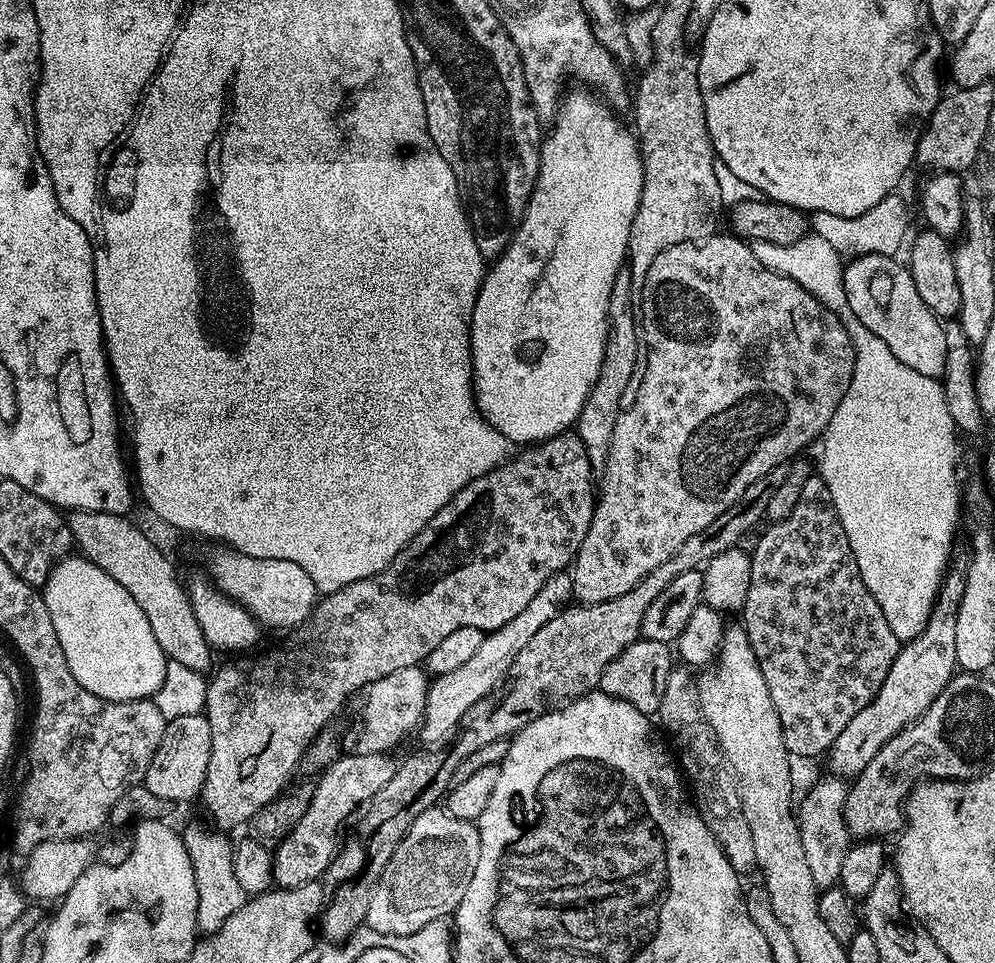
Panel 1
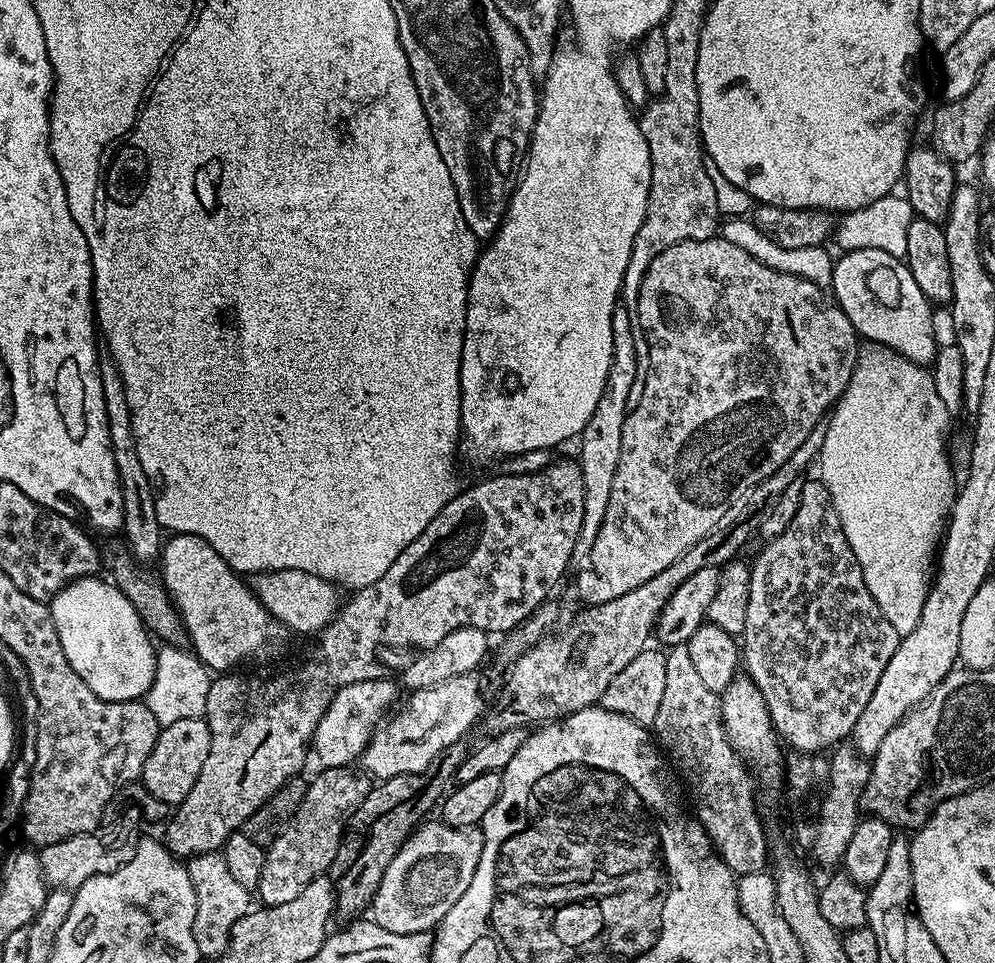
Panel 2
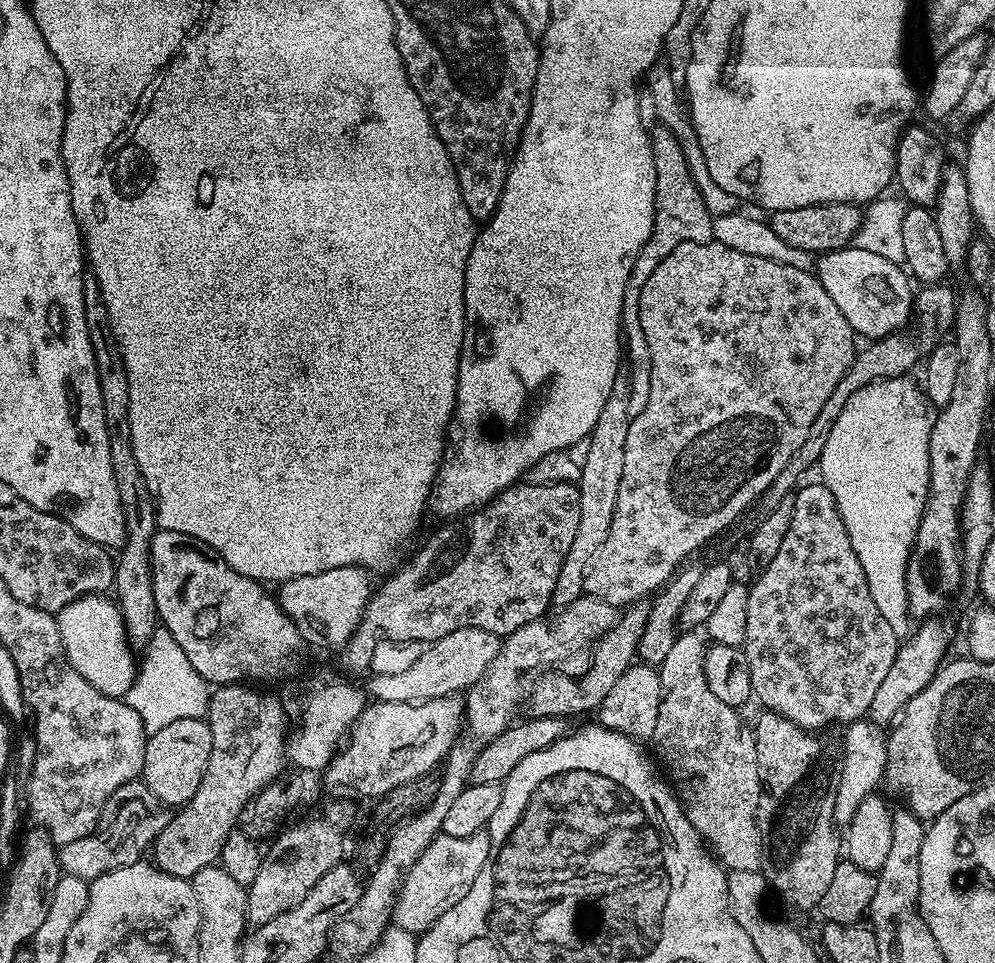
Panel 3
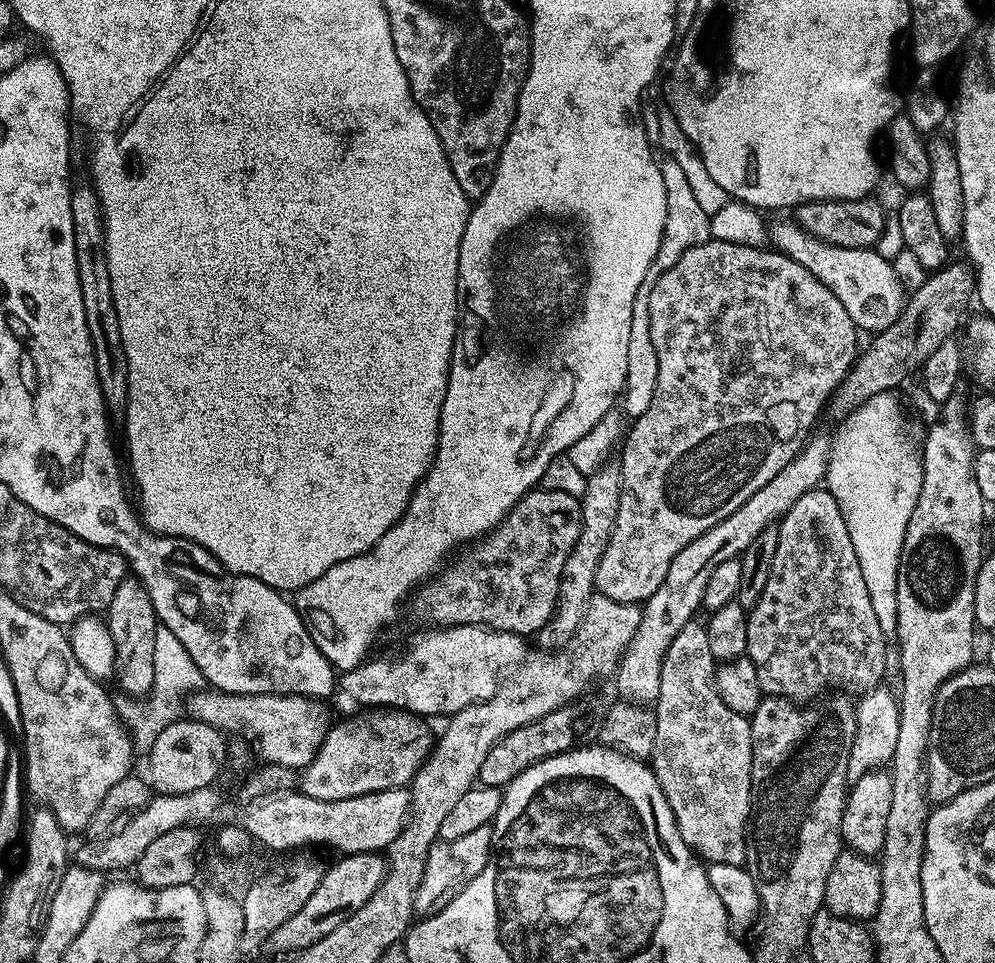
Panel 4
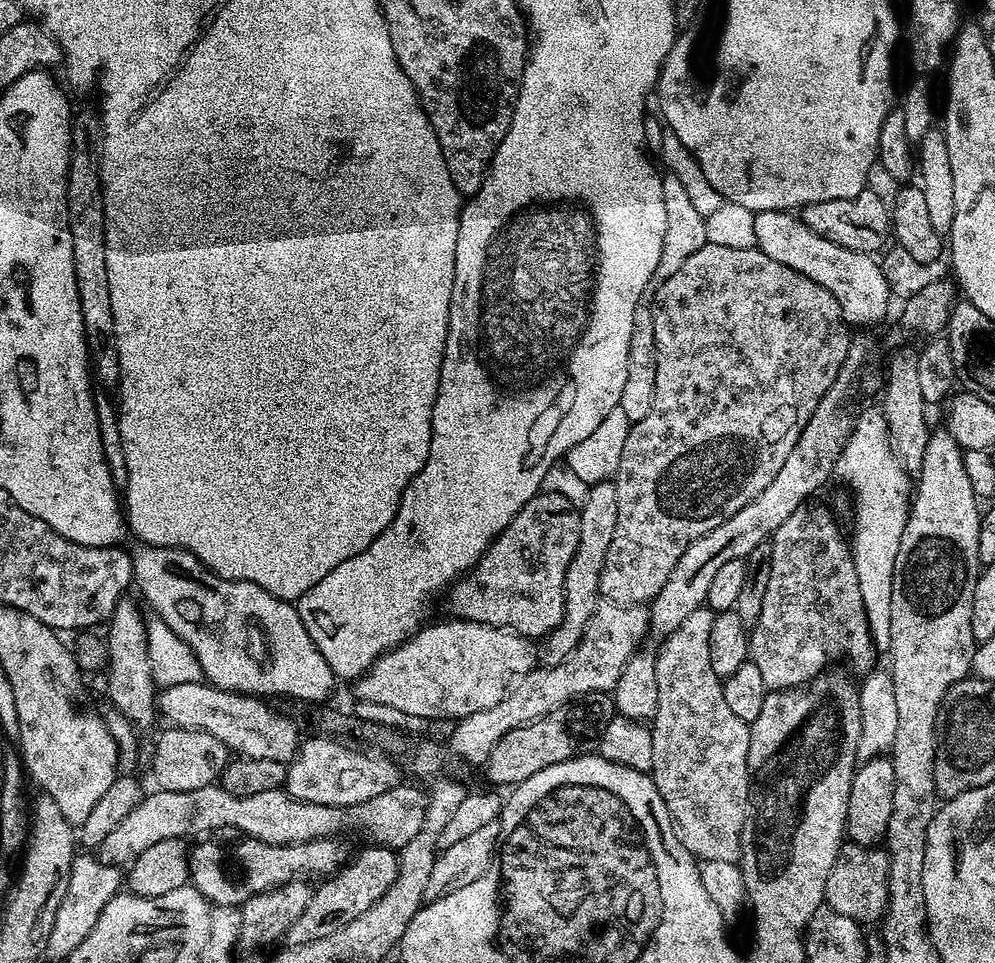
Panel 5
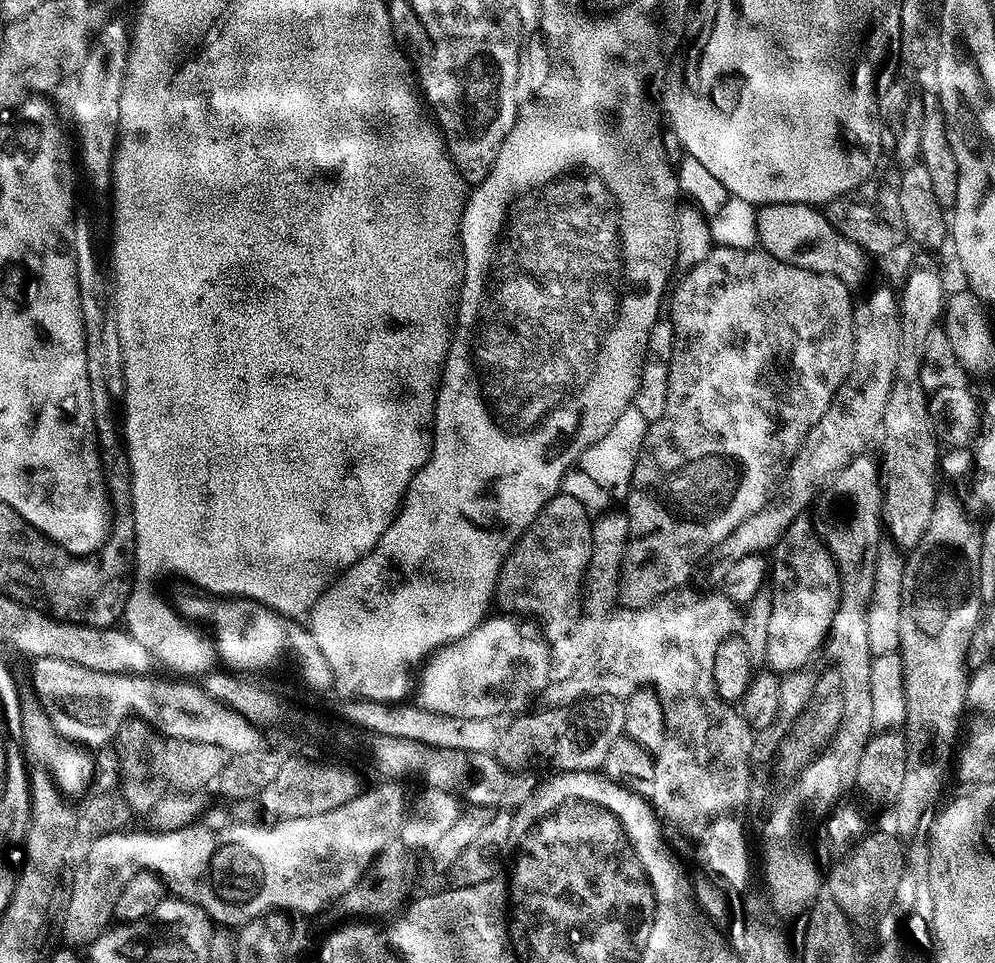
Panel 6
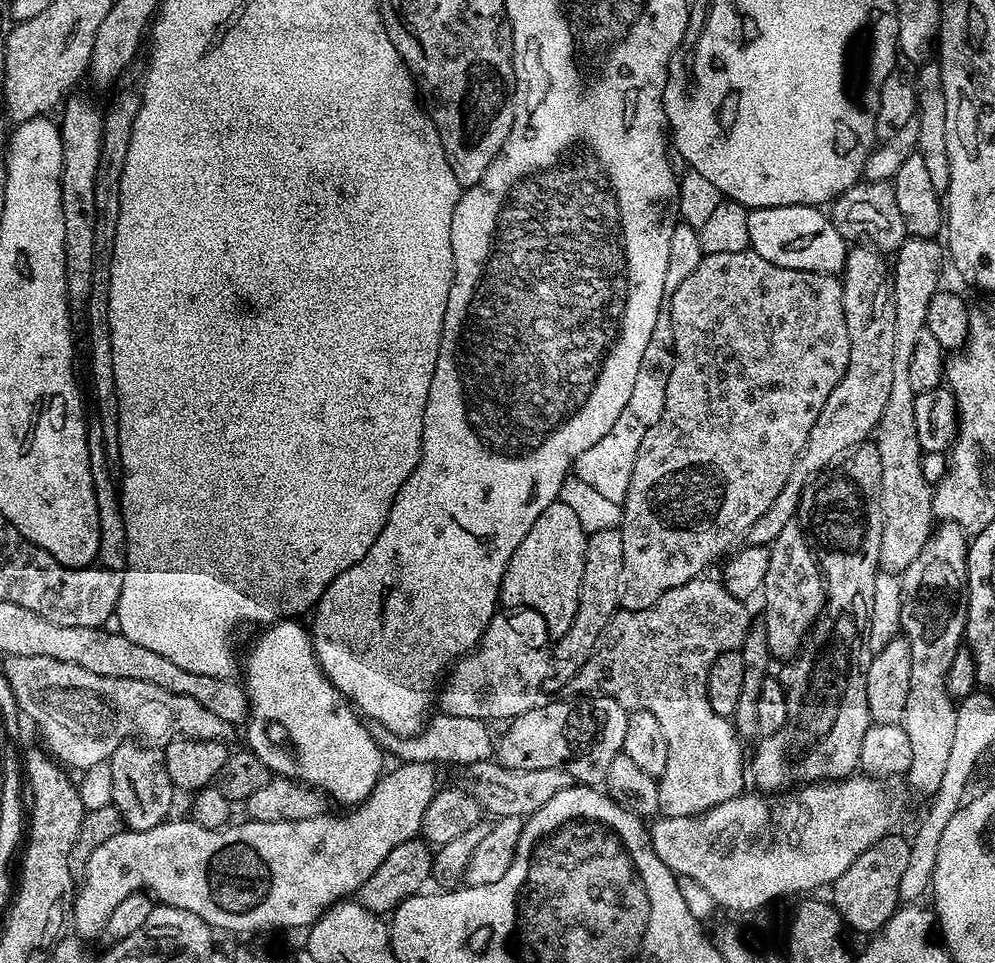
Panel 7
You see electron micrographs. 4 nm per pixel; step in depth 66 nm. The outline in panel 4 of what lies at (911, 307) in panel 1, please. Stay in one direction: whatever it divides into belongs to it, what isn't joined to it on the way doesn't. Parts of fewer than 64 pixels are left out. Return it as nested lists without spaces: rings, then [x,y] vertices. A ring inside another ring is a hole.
[[[794,222],[780,224],[770,232],[775,247],[794,262],[806,266],[818,282],[822,282],[835,294],[838,302],[846,306],[846,314],[855,322],[857,329],[875,334],[886,330],[900,316],[906,303],[906,291],[900,285],[900,276],[895,272],[893,261],[880,257],[872,248],[839,248],[823,244],[818,238],[797,227]]]

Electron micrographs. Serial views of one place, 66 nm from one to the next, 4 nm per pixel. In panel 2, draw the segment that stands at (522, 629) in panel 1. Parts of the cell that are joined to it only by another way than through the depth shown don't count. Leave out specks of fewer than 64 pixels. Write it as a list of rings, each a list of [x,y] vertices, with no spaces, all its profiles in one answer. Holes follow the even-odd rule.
[[[467,672],[434,686],[415,689],[404,705],[401,703],[372,731],[372,736],[364,747],[363,771],[377,781],[421,772],[439,760],[451,744],[461,743],[465,739],[464,735],[475,726],[476,719],[477,724],[481,719],[480,710],[484,700],[480,697],[478,677],[479,675]]]

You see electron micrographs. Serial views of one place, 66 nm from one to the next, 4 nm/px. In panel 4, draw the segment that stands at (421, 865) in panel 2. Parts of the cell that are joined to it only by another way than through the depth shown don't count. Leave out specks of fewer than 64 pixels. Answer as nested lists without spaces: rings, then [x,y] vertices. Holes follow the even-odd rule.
[[[492,825],[478,826],[463,838],[437,840],[426,858],[422,880],[412,897],[412,910],[417,917],[423,918],[449,904],[475,876],[482,874],[489,856],[492,855]]]

